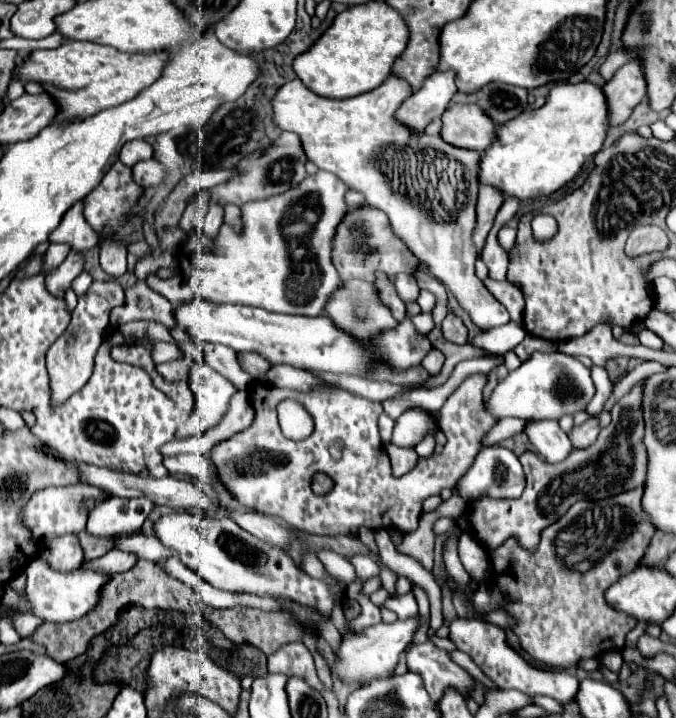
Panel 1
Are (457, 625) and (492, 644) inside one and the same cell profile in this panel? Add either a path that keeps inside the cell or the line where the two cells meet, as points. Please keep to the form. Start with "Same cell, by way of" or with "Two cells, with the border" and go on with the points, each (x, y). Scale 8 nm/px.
Same cell, by way of (473, 641)

